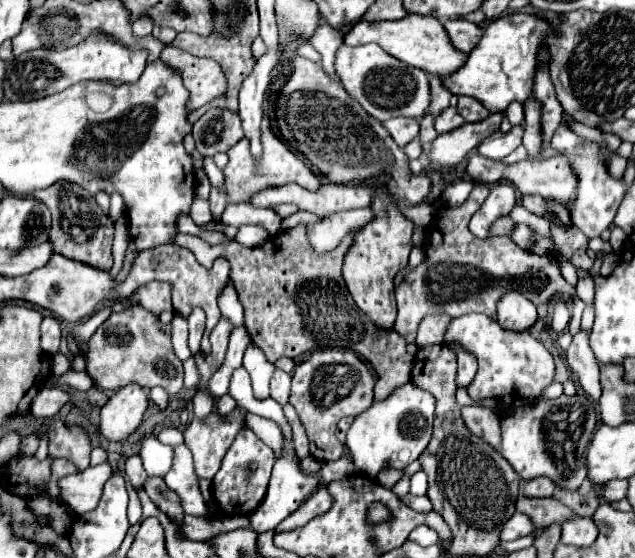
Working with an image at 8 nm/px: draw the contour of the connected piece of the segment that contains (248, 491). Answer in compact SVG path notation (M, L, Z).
M249 430L239 432L239 440L231 444L219 472L213 478L213 498L219 510L225 516L253 512L253 508L257 508L257 504L261 504L261 500L265 498L273 464L275 464L275 452L267 444L263 444Z

